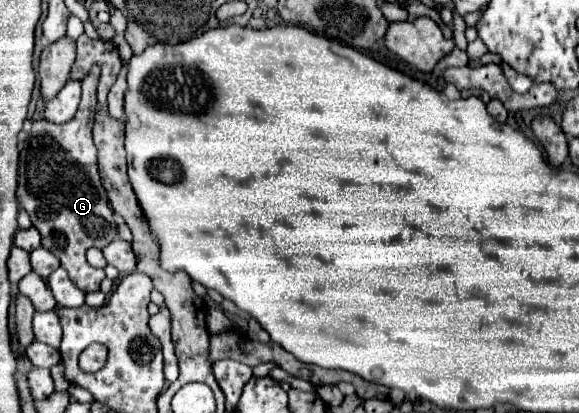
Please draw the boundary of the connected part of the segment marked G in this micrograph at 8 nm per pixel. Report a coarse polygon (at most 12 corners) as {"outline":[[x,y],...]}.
{"outline":[[98,68],[68,124],[32,124],[16,190],[82,292],[116,228],[92,142]]}

